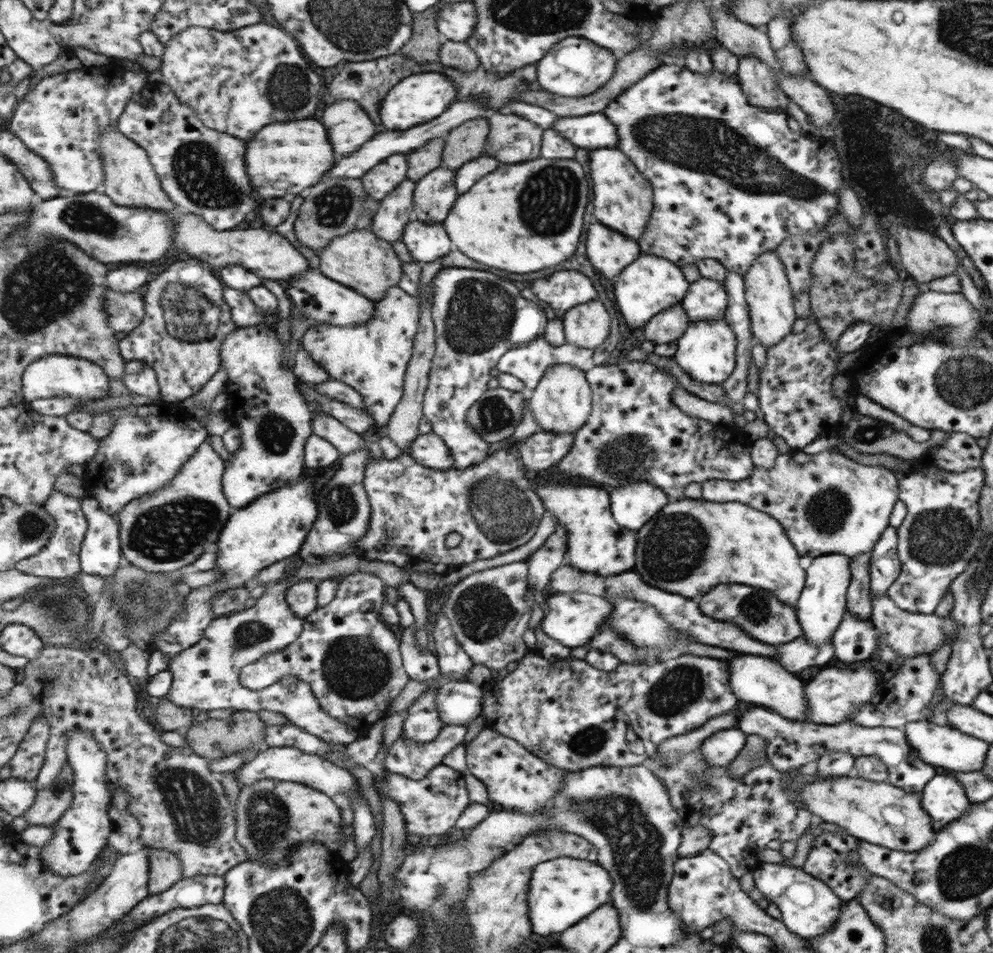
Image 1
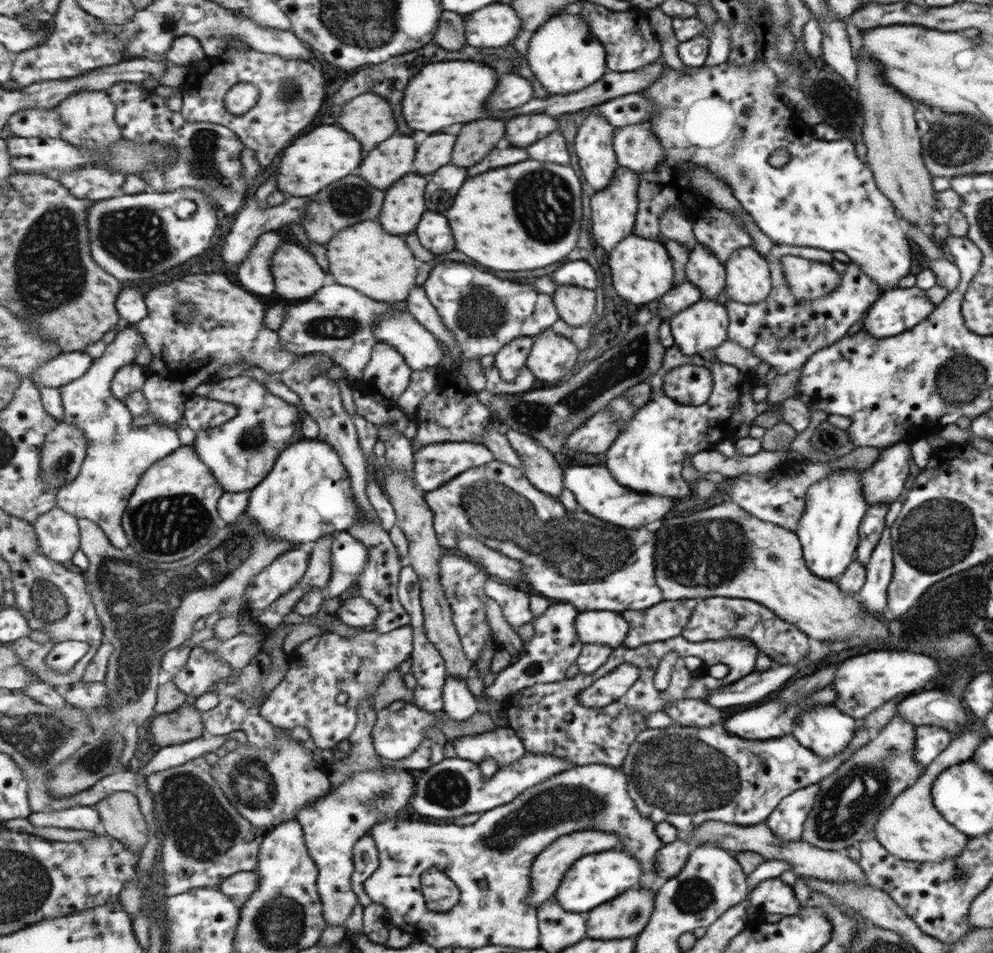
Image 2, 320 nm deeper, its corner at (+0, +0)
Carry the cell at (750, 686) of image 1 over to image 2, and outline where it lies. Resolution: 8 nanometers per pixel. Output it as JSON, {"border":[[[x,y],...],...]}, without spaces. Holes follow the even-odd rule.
{"border":[[[814,704],[793,720],[790,735],[826,760],[848,746],[853,730],[854,717],[831,704]]]}

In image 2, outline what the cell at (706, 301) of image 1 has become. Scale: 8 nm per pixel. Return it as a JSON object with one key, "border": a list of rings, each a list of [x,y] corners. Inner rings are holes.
{"border":[[[697,243],[688,252],[684,271],[685,280],[701,289],[703,299],[713,301],[719,292],[725,288],[725,265],[714,255],[711,249],[701,243]]]}

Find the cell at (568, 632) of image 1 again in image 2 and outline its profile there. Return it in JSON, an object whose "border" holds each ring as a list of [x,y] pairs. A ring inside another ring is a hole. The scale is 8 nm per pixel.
{"border":[[[583,611],[574,616],[574,629],[582,644],[604,644],[609,648],[623,646],[628,626],[615,611]]]}

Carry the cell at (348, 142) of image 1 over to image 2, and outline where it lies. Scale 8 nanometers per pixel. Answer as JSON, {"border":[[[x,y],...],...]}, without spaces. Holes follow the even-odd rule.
{"border":[[[365,94],[351,100],[343,108],[339,124],[347,128],[347,132],[355,134],[367,152],[375,150],[381,142],[389,140],[397,132],[391,104],[377,94]]]}

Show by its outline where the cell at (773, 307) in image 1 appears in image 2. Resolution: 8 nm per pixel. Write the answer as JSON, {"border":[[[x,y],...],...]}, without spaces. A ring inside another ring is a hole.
{"border":[[[751,246],[738,248],[724,265],[724,291],[732,301],[743,304],[759,303],[771,290],[767,263]]]}

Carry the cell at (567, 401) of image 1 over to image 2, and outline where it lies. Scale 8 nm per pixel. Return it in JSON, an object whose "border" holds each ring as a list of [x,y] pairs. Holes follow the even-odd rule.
{"border":[[[553,332],[540,333],[534,338],[535,346],[529,354],[527,367],[539,383],[558,384],[577,362],[578,346]]]}

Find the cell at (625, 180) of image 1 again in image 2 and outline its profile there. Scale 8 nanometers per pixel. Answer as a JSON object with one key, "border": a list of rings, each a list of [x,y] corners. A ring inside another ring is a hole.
{"border":[[[594,107],[586,110],[574,134],[573,155],[578,158],[584,181],[595,192],[605,190],[613,182],[618,163],[613,149],[614,127]]]}

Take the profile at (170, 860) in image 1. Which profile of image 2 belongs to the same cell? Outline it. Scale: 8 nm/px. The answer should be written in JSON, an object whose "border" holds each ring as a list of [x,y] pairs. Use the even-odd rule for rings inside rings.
{"border":[[[116,791],[95,808],[100,813],[102,831],[140,854],[149,842],[149,828],[135,792]]]}

